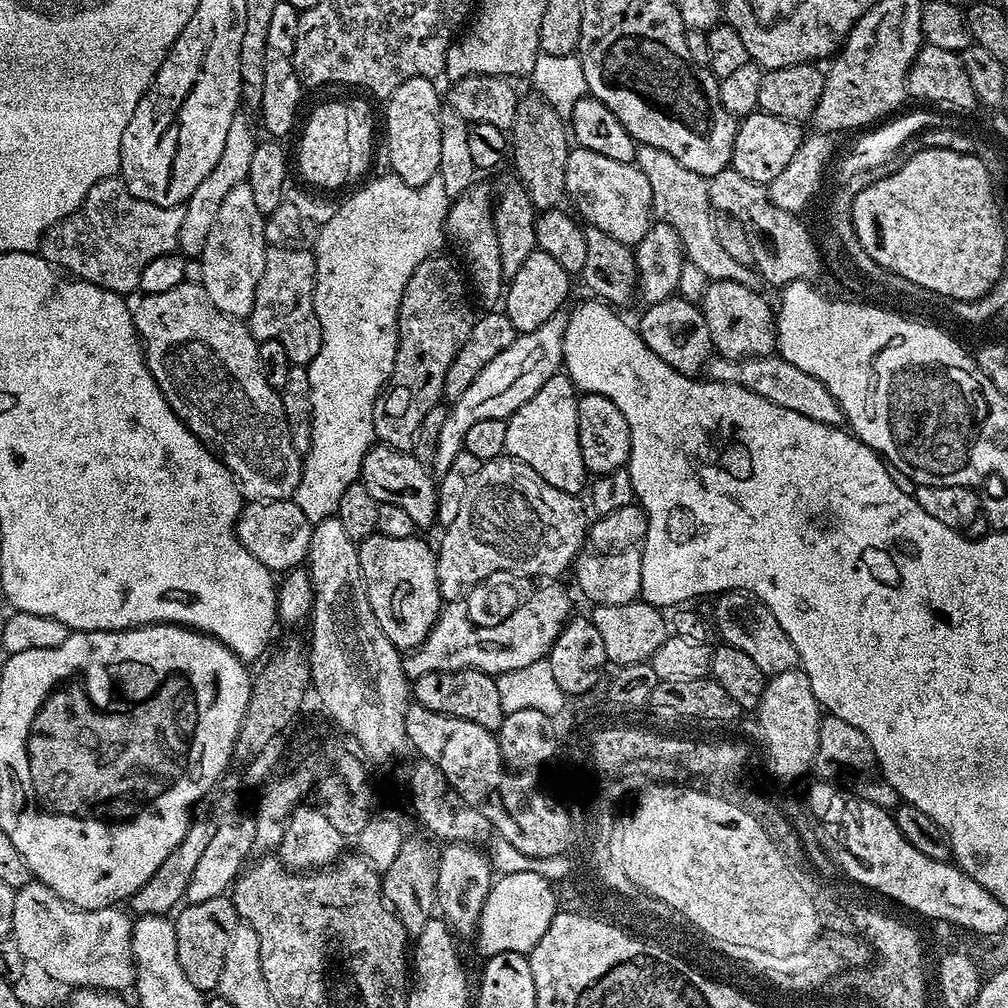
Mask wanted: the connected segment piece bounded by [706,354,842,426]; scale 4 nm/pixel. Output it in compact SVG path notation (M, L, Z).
M719 354L713 355L706 365L706 376L709 381L718 384L737 384L770 402L774 406L782 406L786 410L794 410L798 414L806 414L806 418L814 418L814 422L823 424L839 425L842 420L840 404L826 390L814 376L806 370L798 370L794 362L786 362L779 354L767 356L747 356L741 360L731 360Z

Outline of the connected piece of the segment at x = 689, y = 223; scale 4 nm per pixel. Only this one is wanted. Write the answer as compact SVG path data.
M654 146L637 147L634 163L642 170L642 174L646 174L650 182L655 219L669 224L680 235L687 263L699 266L702 274L706 274L709 281L729 280L744 284L747 288L756 288L758 273L755 267L730 258L730 254L722 250L722 242L718 242L714 209L708 193L708 180L694 174L694 170L686 170L686 166L678 162L678 158L670 158L666 150L658 150Z

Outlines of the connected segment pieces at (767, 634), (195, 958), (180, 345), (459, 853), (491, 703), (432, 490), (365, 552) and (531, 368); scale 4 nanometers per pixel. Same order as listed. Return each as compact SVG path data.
M733 590L731 592L722 592L715 597L716 603L716 624L714 620L714 628L720 631L720 640L723 643L734 646L738 650L742 650L742 654L754 658L754 662L758 666L758 670L764 672L765 677L771 678L782 674L786 670L797 667L798 657L794 650L794 642L790 642L790 638L786 634L786 630L782 630L782 626L778 626L778 618L774 618L774 614L760 601L743 590Z
M223 894L205 901L185 903L175 913L174 923L178 938L178 962L182 965L182 974L186 974L186 979L199 992L208 994L219 989L222 965L226 962L226 949L230 946L230 934L234 934L238 923L231 895Z
M185 282L179 284L174 286L174 290L166 290L166 294L141 295L139 297L141 300L134 304L132 320L136 323L136 333L140 335L140 343L144 349L144 361L148 364L150 374L154 378L154 382L158 382L166 402L170 402L170 406L174 410L174 414L178 414L178 418L182 423L203 444L215 449L225 466L232 471L232 475L236 478L236 483L240 485L241 497L245 501L286 500L295 497L300 475L304 473L302 453L297 450L292 441L292 435L286 422L286 414L282 410L279 391L272 388L270 382L266 382L266 378L262 378L262 370L258 366L258 341L252 337L252 332L243 319L231 316L230 314L222 314L222 310L218 310L218 306L214 306L214 302L210 302L203 283L195 283Z
M447 843L437 857L436 902L444 922L457 936L472 937L479 929L482 906L494 883L494 869L489 857L477 845L468 843Z
M473 668L422 674L422 678L411 681L410 696L415 703L426 706L426 710L462 718L466 722L478 722L478 726L493 734L499 732L506 715L502 710L496 676Z
M377 443L362 462L359 483L364 484L370 494L374 494L379 504L394 502L394 506L402 506L402 510L414 518L417 529L424 530L436 524L438 484L431 475L433 473L425 464L418 462L412 452L400 452L396 448L389 448L387 444Z
M382 535L367 536L359 541L360 561L370 610L382 626L382 634L401 650L416 648L430 634L434 622L440 617L442 597L438 586L436 552L416 536L386 538Z
M563 315L551 316L538 330L530 330L517 335L515 342L498 358L493 358L489 364L482 369L482 374L470 382L470 387L462 398L451 401L446 422L442 422L442 430L438 434L438 446L434 454L434 462L431 467L437 473L443 474L450 470L450 462L464 447L464 435L474 422L482 422L482 418L494 418L499 416L507 418L513 416L518 409L546 382L551 376L561 371L564 362L564 331L566 330L566 319Z

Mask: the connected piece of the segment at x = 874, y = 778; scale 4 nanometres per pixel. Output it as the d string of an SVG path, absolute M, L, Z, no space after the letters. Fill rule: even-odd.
M831 714L825 715L820 722L818 730L818 750L816 751L816 762L814 772L817 772L819 779L824 782L835 781L839 787L845 788L850 794L862 798L866 802L874 802L874 806L895 809L901 803L894 786L880 773L880 763L860 728L850 726L842 722L842 718Z

